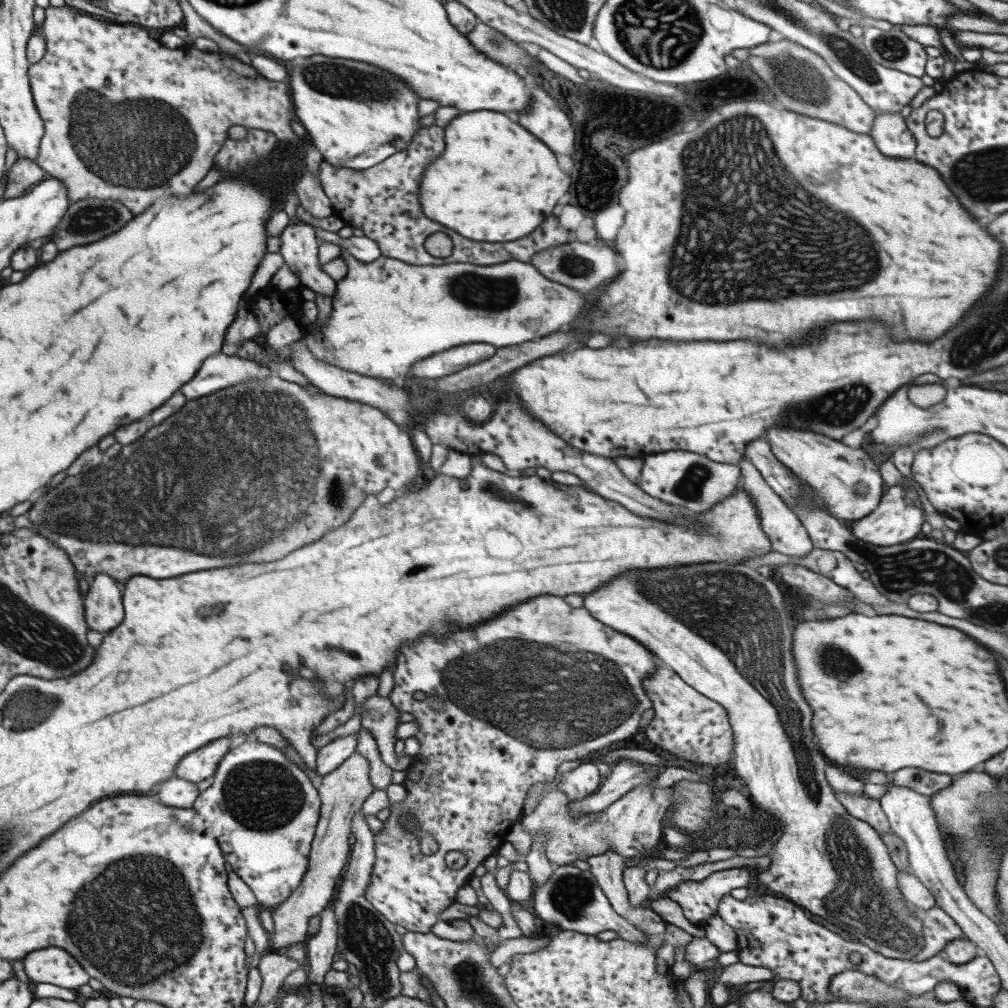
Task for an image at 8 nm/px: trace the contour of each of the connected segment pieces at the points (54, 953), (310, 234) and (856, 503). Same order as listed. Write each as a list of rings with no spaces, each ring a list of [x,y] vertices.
[[[44,948],[31,952],[23,960],[24,970],[34,985],[47,982],[77,992],[77,988],[89,984],[89,973],[63,948]]]
[[[294,219],[288,222],[278,237],[278,253],[282,256],[283,263],[297,274],[299,287],[332,297],[336,291],[336,282],[319,268],[317,246],[320,243],[316,239],[314,228]]]
[[[790,426],[769,427],[765,434],[771,454],[823,499],[827,514],[836,519],[856,521],[867,516],[877,506],[885,485],[879,475],[878,466],[869,459],[864,445],[849,448],[841,440],[835,441],[825,435]]]

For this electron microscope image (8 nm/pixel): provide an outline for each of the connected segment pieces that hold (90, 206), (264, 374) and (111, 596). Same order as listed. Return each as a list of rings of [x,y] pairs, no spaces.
[[[84,198],[78,200],[70,206],[64,219],[60,222],[58,230],[53,234],[53,242],[55,242],[59,252],[69,250],[73,246],[83,246],[83,244],[91,244],[95,240],[101,240],[113,232],[117,232],[121,226],[125,226],[134,214],[123,206],[118,200],[111,200],[110,198]]]
[[[219,352],[208,356],[193,378],[180,386],[178,391],[186,399],[199,398],[222,388],[265,379],[271,374],[265,366],[239,358],[237,355],[229,356]]]
[[[95,575],[89,581],[85,600],[86,619],[90,630],[105,634],[119,626],[121,618],[124,618],[124,610],[121,610],[123,595],[112,576]]]

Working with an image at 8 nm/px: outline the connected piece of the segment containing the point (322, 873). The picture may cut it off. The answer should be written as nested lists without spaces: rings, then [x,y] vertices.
[[[355,750],[335,770],[322,776],[321,784],[316,789],[320,810],[310,845],[308,867],[301,882],[291,894],[272,910],[273,934],[270,936],[269,952],[271,948],[274,952],[282,952],[289,944],[305,942],[309,936],[307,933],[309,917],[318,915],[333,898],[350,853],[347,838],[351,819],[355,812],[361,809],[363,801],[374,791],[369,783],[368,772],[369,762]]]

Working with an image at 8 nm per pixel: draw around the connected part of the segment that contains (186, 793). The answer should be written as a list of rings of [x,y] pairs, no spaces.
[[[170,777],[159,785],[159,792],[154,795],[159,804],[171,808],[192,808],[198,796],[197,786],[188,780]]]

